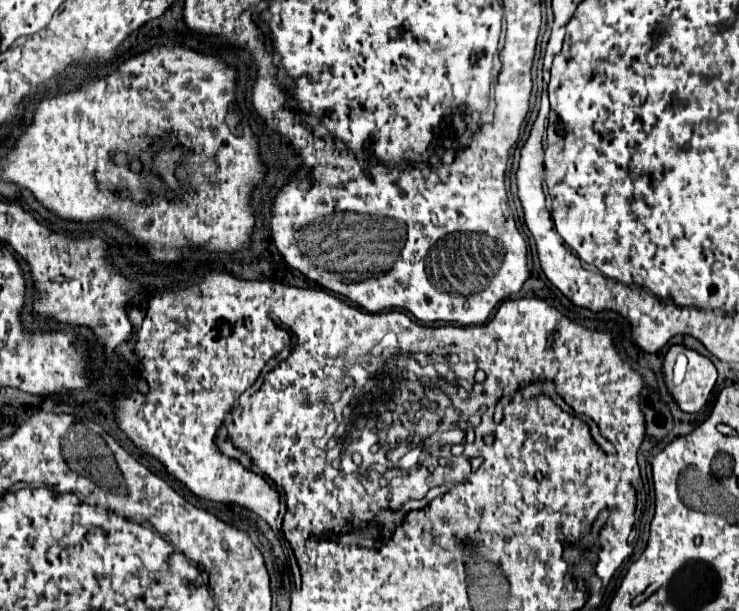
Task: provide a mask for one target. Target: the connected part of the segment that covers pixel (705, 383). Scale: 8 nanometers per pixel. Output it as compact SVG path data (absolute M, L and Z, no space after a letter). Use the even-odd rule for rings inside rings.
M672 346L668 350L668 360L664 362L664 376L666 376L666 384L672 392L672 396L676 398L678 406L684 412L698 412L706 402L708 396L716 384L716 368L714 364L706 358L700 356L696 350L690 350L686 346ZM678 352L684 352L688 356L688 372L686 378L680 386L672 384L672 360L676 358Z

